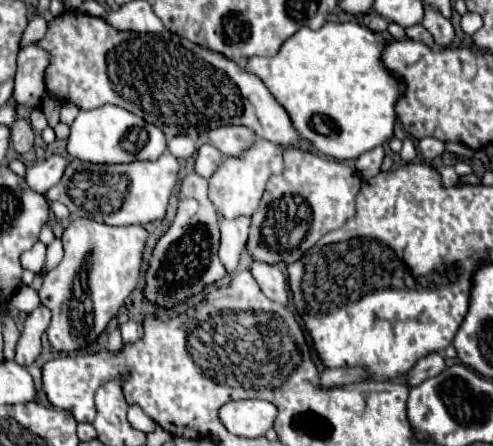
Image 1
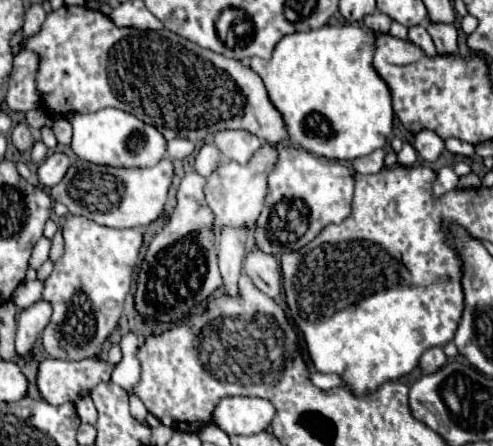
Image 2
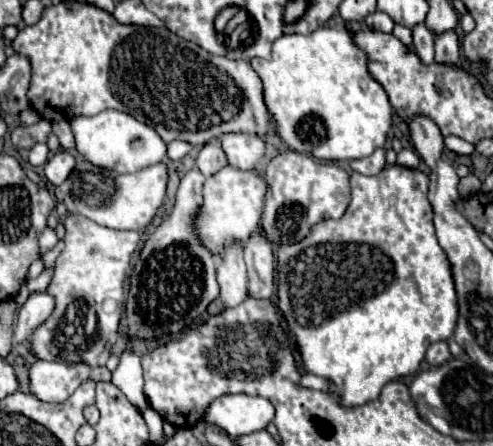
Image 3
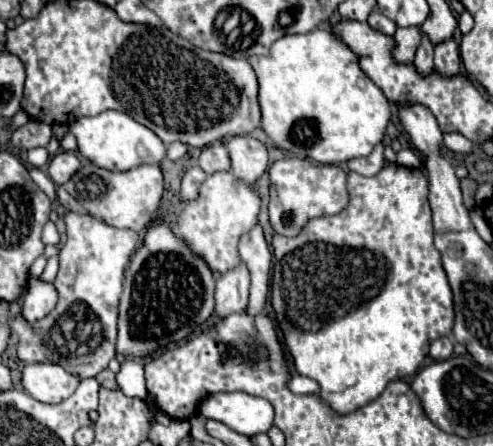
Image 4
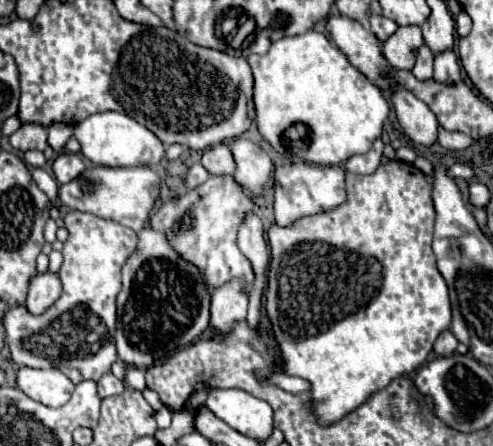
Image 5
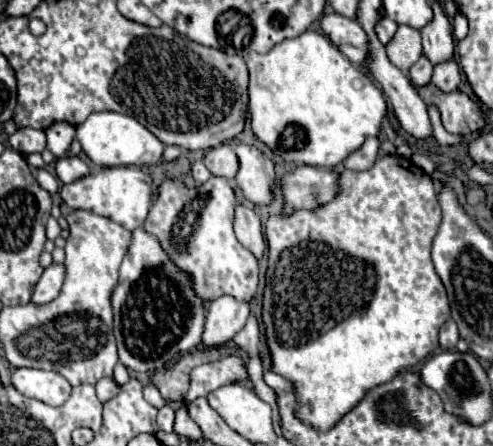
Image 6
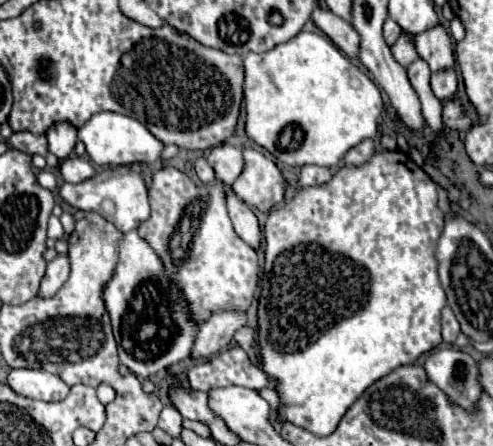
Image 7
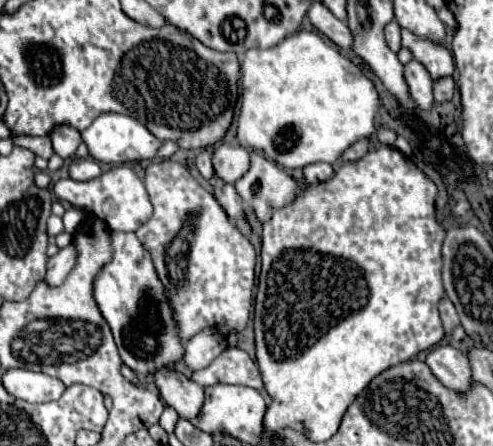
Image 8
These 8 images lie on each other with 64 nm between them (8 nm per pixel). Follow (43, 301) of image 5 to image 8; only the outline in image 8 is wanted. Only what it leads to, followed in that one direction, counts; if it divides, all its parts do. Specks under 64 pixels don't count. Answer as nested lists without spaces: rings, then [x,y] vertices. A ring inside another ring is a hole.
[[[70,244],[58,250],[58,254],[48,260],[48,272],[44,282],[48,286],[60,286],[66,280],[68,272],[74,268],[74,264],[76,264],[76,250],[74,250],[74,244]]]

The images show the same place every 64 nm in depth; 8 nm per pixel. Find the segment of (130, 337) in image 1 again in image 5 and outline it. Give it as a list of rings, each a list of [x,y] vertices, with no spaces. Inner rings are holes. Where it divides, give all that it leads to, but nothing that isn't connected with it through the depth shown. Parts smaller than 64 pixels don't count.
[[[126,366],[126,374],[124,374],[124,386],[128,390],[138,390],[138,392],[144,392],[146,390],[146,382],[144,382],[144,370],[142,368],[132,368],[132,366]]]

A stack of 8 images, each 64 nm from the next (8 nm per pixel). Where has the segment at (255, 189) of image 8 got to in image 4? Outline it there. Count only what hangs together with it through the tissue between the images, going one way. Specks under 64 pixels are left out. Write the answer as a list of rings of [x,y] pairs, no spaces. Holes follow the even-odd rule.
[[[230,136],[224,140],[232,172],[250,184],[254,184],[268,170],[268,152],[266,146],[252,136]]]

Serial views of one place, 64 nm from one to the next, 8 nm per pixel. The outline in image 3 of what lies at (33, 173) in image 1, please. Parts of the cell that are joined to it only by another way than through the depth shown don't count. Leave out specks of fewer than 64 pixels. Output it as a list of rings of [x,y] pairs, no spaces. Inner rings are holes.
[[[56,152],[44,166],[44,178],[52,186],[58,186],[68,178],[72,170],[74,170],[74,158],[68,152]]]

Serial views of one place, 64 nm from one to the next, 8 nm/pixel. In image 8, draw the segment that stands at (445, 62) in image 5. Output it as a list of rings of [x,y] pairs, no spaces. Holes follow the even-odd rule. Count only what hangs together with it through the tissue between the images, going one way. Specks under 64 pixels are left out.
[[[444,76],[444,78],[436,80],[434,82],[434,100],[436,102],[448,102],[454,94],[454,88],[456,88],[456,84],[454,84],[452,76]]]

